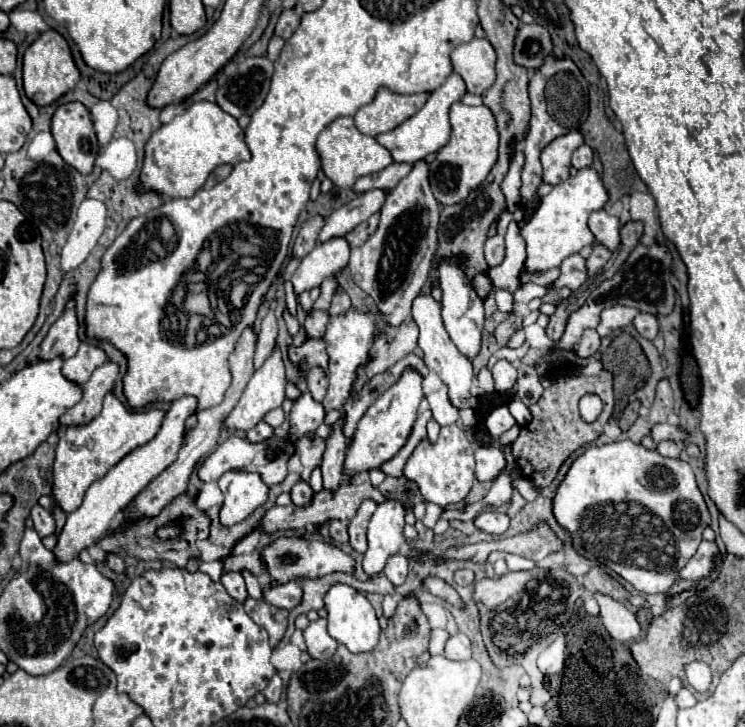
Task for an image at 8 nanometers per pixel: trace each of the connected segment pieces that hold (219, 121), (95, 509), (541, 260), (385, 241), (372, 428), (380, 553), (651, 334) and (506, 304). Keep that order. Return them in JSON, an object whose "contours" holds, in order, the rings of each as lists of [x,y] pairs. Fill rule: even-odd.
{"contours":[[[[195,102],[183,114],[175,116],[169,124],[163,124],[151,134],[145,144],[139,180],[145,188],[157,188],[161,196],[189,198],[203,186],[213,168],[219,164],[237,164],[249,158],[251,154],[237,120],[213,102]]],[[[183,396],[179,400],[175,400],[171,404],[171,408],[167,410],[163,424],[159,428],[159,432],[155,434],[155,438],[139,448],[135,448],[133,452],[129,452],[117,466],[113,466],[105,478],[97,480],[95,484],[89,486],[83,504],[71,512],[67,516],[67,522],[57,538],[57,544],[53,548],[53,556],[57,556],[57,560],[73,560],[79,556],[81,550],[89,548],[95,540],[103,538],[109,532],[111,522],[115,520],[115,516],[155,478],[159,476],[167,466],[171,466],[177,460],[177,452],[183,444],[185,438],[185,418],[189,414],[195,412],[197,400],[193,396]]],[[[581,168],[567,182],[553,186],[553,190],[539,202],[533,216],[519,228],[519,234],[527,246],[527,258],[523,264],[525,272],[543,274],[551,268],[557,268],[563,258],[577,254],[583,246],[593,242],[593,234],[587,228],[587,218],[591,212],[601,210],[607,202],[607,192],[599,174],[593,168]]],[[[425,160],[413,164],[413,170],[387,196],[375,234],[361,248],[353,248],[349,258],[353,282],[375,300],[389,326],[403,324],[409,318],[411,302],[427,284],[433,252],[437,252],[441,204],[433,198],[427,174],[429,164]]],[[[405,370],[401,380],[393,384],[387,392],[383,392],[375,400],[375,404],[369,406],[369,410],[363,414],[363,418],[357,424],[357,432],[353,434],[353,440],[347,446],[347,456],[343,464],[343,474],[347,478],[379,468],[381,464],[391,460],[401,450],[401,446],[407,442],[411,434],[421,398],[423,398],[421,376],[415,370]]],[[[411,490],[405,492],[403,500],[387,500],[379,504],[375,514],[369,520],[367,542],[369,548],[363,558],[363,568],[369,576],[375,576],[383,570],[389,554],[399,552],[405,546],[403,526],[405,526],[405,502],[411,498]]],[[[641,312],[641,314],[635,316],[633,326],[635,326],[637,332],[639,332],[643,338],[647,338],[647,340],[653,340],[653,338],[657,336],[657,332],[659,332],[657,318],[655,318],[653,314],[645,314],[645,312]]],[[[497,290],[495,292],[495,300],[501,312],[511,312],[513,310],[513,294],[507,290]]]]}

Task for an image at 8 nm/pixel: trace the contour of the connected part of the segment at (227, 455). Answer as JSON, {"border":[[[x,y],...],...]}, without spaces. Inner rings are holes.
{"border":[[[231,436],[229,440],[225,440],[215,452],[211,452],[199,466],[197,476],[203,482],[213,482],[217,480],[221,474],[229,472],[229,470],[241,470],[241,472],[257,472],[261,476],[261,480],[265,480],[265,484],[279,484],[285,480],[287,476],[287,462],[291,458],[291,454],[295,452],[295,446],[285,442],[285,438],[269,438],[265,442],[253,444],[245,438],[237,438]]]}

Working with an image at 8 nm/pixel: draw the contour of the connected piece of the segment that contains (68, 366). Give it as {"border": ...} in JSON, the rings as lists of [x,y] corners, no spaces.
{"border":[[[83,342],[77,354],[63,362],[63,376],[73,384],[83,386],[89,380],[89,376],[93,374],[93,370],[105,362],[107,362],[107,356],[101,348],[89,342]]]}

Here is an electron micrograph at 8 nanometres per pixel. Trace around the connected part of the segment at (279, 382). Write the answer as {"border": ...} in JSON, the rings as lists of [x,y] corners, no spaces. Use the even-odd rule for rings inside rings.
{"border":[[[279,346],[265,360],[265,364],[251,376],[237,406],[225,418],[229,430],[249,430],[273,408],[285,400],[285,362]]]}

